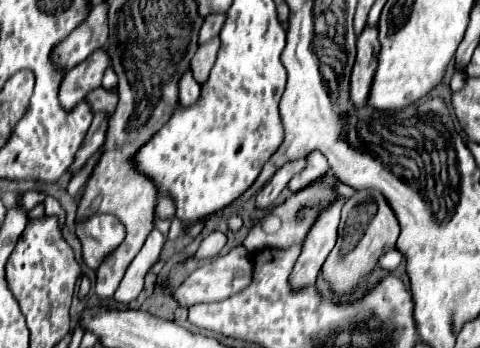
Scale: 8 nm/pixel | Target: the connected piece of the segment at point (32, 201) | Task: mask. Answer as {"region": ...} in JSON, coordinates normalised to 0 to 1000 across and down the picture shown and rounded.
{"region":[[[58,549],[58,555],[46,560],[42,578],[46,578],[46,589],[54,595],[54,606],[63,606],[63,601],[75,595],[79,583],[88,583],[92,566],[96,566],[96,555],[83,555],[83,549]]]}

